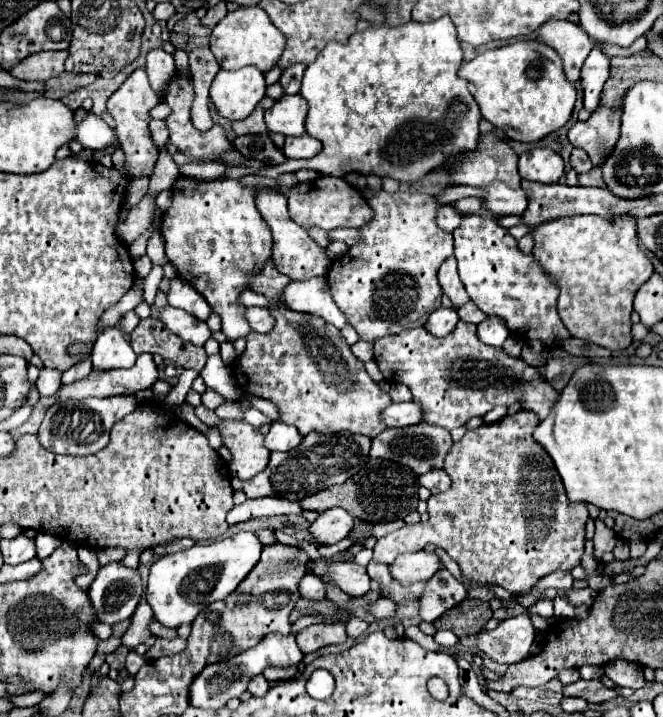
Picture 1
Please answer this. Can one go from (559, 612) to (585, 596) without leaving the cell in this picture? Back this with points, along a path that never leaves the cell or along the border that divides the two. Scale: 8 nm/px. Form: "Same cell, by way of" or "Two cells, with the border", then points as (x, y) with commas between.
Two cells, with the border (562, 594), (564, 594), (564, 596), (569, 600), (569, 603), (575, 608)

